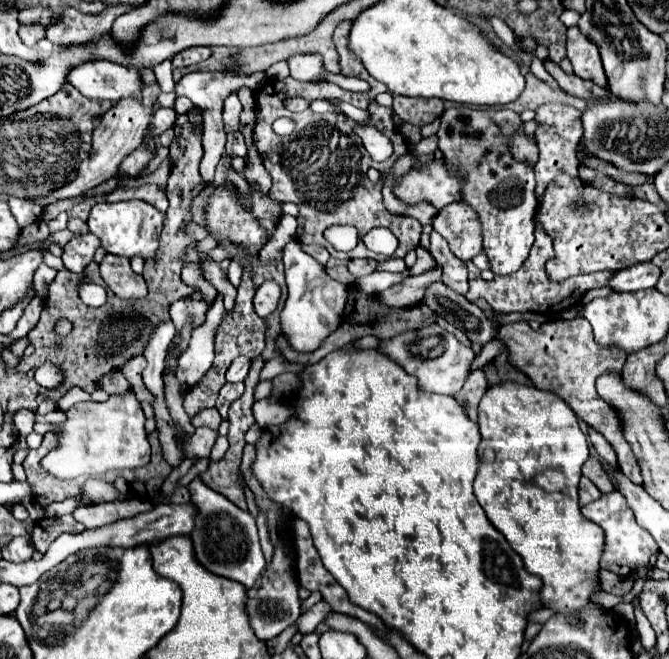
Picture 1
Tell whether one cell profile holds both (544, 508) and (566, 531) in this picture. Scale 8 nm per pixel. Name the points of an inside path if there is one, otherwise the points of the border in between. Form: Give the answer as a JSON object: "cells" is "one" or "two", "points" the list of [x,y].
{"cells":"one","points":[[557,519]]}

